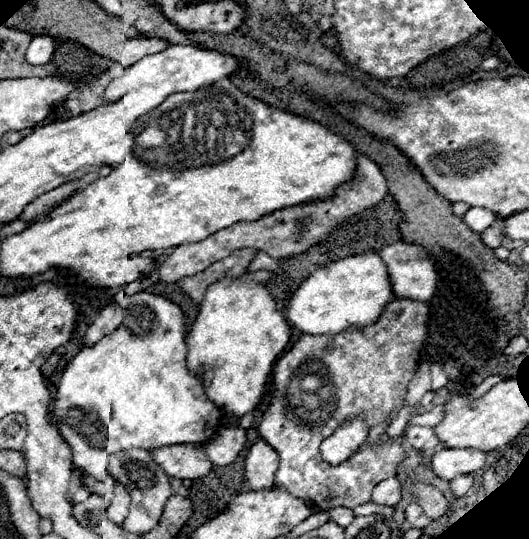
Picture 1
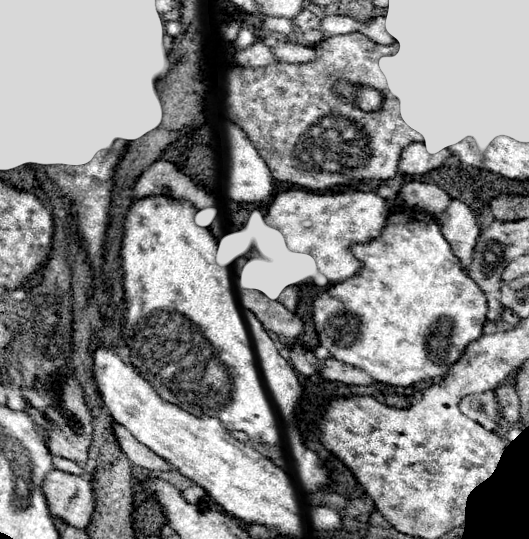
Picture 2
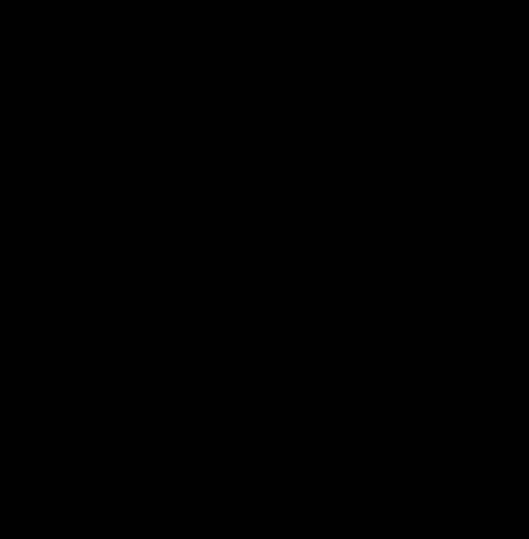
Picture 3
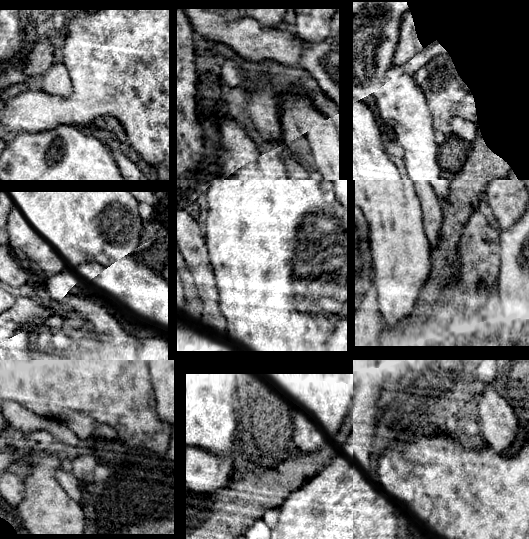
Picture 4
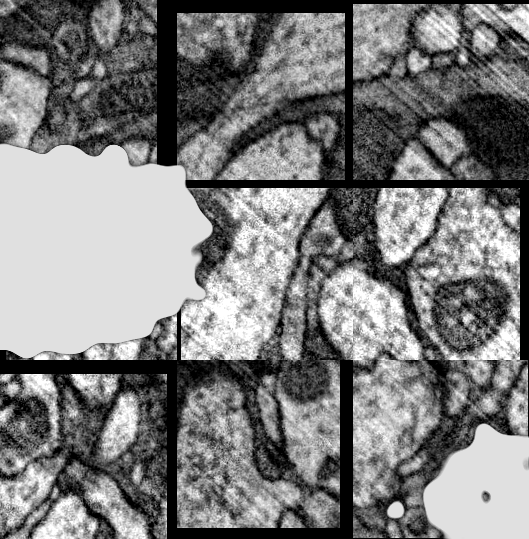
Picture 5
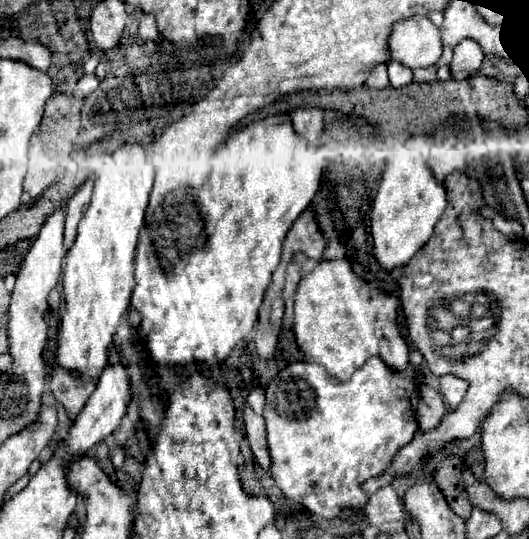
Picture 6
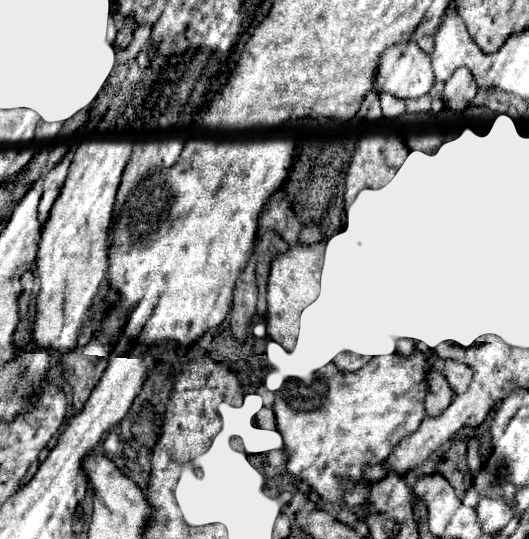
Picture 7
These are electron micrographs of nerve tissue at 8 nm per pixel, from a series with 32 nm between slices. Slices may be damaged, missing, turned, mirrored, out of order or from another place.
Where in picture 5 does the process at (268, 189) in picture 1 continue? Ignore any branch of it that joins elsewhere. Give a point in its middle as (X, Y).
(225, 257)

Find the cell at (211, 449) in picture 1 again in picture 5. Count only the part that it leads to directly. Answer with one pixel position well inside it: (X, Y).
(457, 394)

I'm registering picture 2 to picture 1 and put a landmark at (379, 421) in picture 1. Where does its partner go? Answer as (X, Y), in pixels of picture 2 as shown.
(315, 73)

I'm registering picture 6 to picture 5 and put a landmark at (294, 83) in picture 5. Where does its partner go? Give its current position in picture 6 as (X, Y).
(282, 77)

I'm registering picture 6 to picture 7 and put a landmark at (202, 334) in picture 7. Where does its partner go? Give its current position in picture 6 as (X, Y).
(228, 349)

